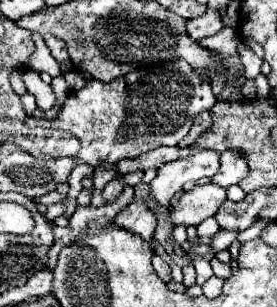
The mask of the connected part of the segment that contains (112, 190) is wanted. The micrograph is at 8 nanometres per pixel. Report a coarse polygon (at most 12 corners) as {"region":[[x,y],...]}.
{"region":[[119,180],[107,182],[103,198],[107,204],[115,202],[125,184]]}

